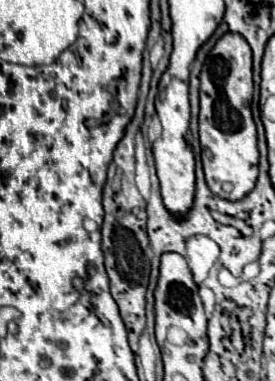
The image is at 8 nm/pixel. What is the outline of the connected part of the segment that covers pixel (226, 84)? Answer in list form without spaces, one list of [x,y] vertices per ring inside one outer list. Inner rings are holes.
[[[225,33],[211,49],[201,71],[201,161],[209,189],[227,199],[239,201],[253,191],[259,175],[257,129],[251,115],[253,75],[251,75],[251,47],[237,33]]]

